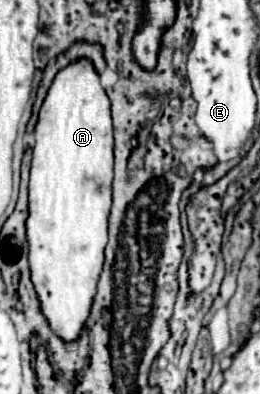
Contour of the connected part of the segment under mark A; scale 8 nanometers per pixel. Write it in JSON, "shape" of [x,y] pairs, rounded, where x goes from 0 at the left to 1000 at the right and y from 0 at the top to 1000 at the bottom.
{"shape":[[[296,150],[227,175],[150,277],[135,317],[135,373],[112,434],[112,551],[96,561],[112,612],[112,688],[158,794],[196,840],[250,871],[296,865],[350,794],[373,713],[404,668],[412,561],[427,536],[435,459],[435,322],[419,246],[342,150]]]}

